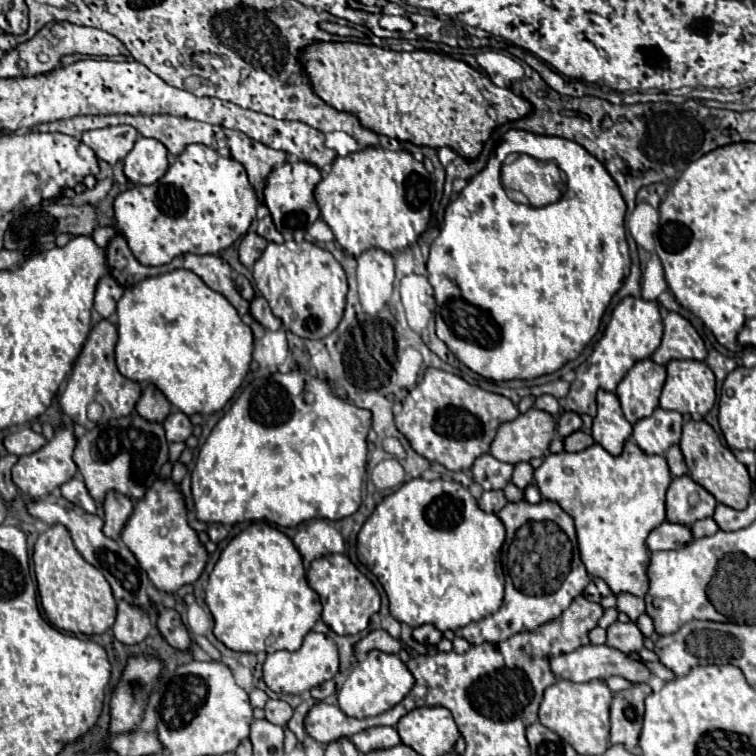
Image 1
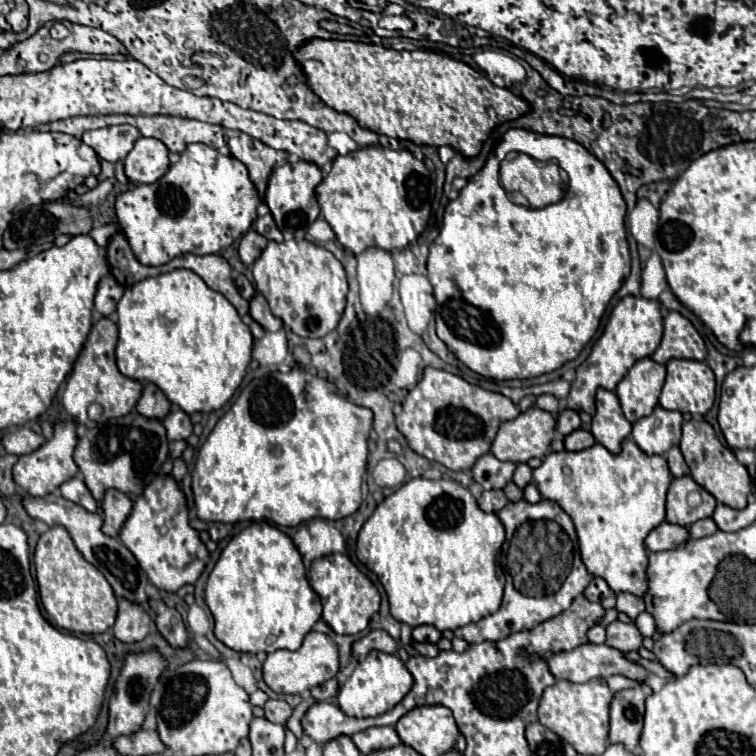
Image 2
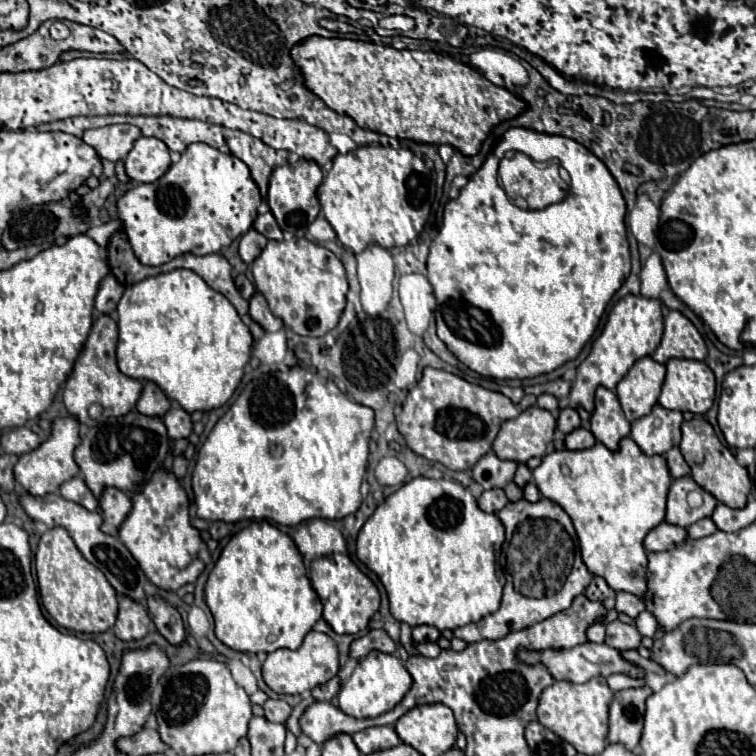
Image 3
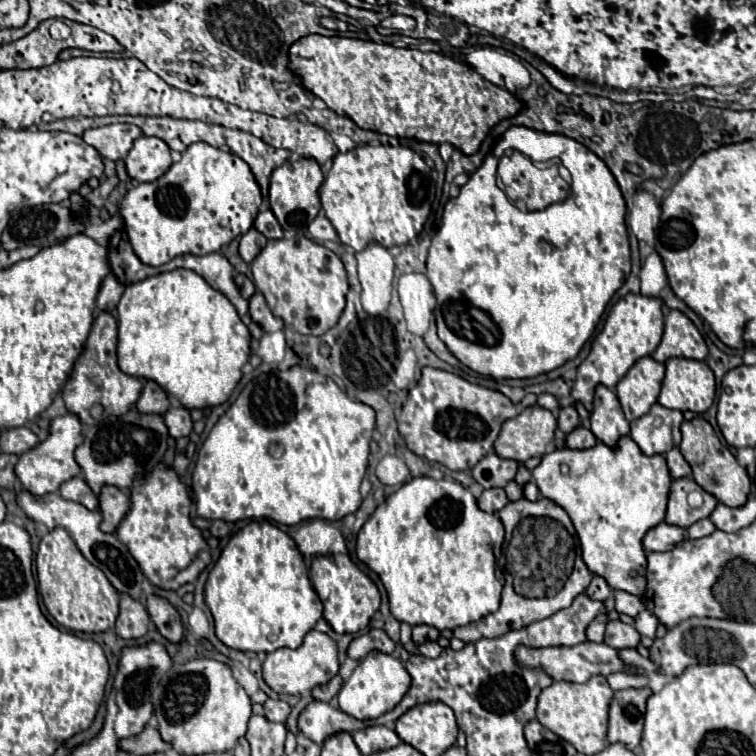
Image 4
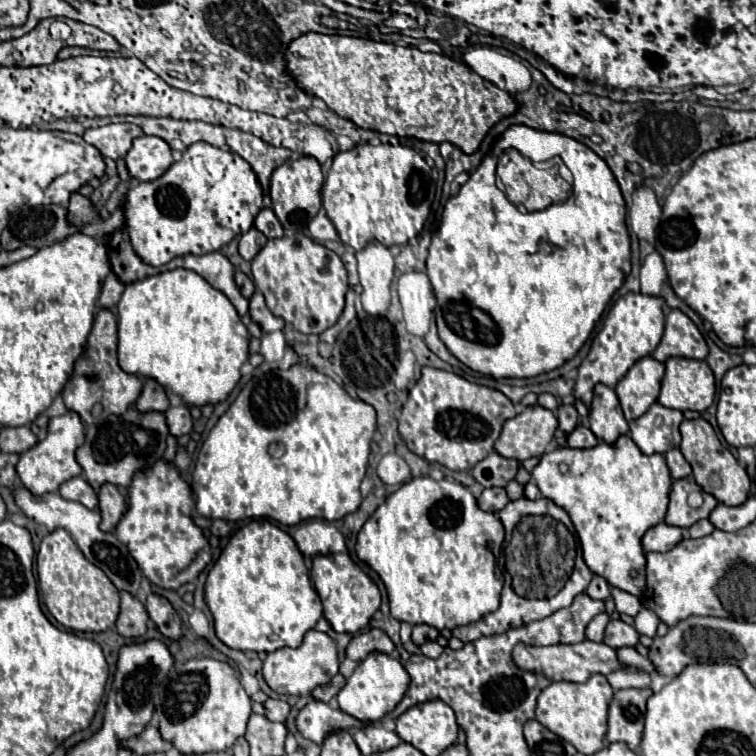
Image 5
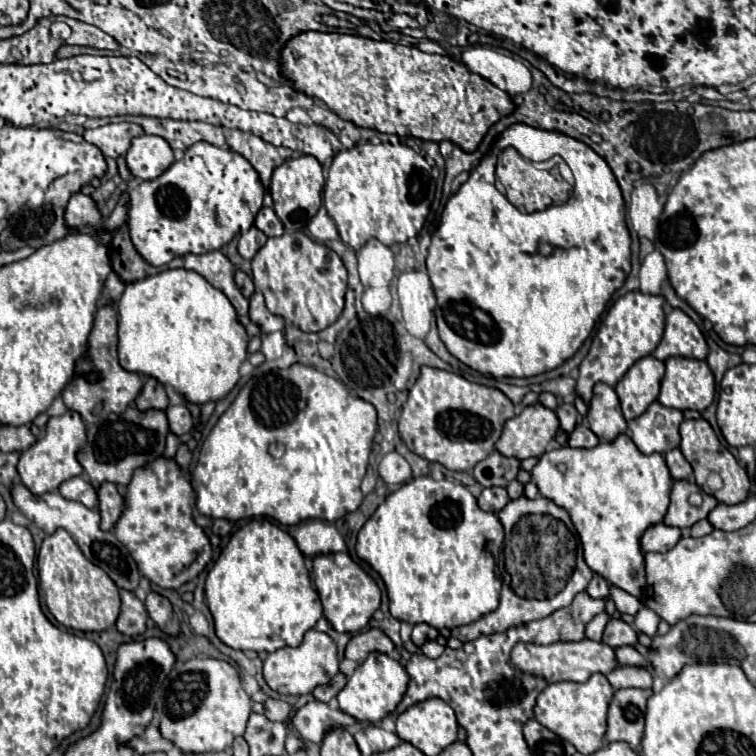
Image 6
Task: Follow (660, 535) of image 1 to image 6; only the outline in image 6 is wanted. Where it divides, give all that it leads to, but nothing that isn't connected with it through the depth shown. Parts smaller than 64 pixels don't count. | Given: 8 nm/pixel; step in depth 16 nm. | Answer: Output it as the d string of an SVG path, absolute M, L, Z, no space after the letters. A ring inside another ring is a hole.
M654 524L650 526L642 538L640 538L640 548L642 552L668 552L668 548L676 546L676 540L680 540L682 530L666 524Z

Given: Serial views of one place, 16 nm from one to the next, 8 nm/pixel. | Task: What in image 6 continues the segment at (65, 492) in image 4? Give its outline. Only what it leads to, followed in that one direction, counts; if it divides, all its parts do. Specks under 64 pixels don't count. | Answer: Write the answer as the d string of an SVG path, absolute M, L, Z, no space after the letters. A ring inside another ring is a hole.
M76 476L76 478L70 478L66 482L60 484L58 492L68 498L68 500L76 500L76 502L82 502L84 506L88 508L94 508L98 504L98 498L96 498L96 490L90 482L86 482L84 478Z

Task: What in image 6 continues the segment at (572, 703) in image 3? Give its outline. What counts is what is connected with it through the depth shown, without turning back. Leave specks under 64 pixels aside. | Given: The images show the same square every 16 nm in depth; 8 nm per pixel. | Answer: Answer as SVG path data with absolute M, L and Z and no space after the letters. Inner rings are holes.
M594 674L588 682L554 682L548 684L534 706L534 718L552 730L556 736L568 740L578 752L592 754L602 748L604 744L604 732L606 732L606 714L608 704L612 700L614 688L606 680L604 674Z

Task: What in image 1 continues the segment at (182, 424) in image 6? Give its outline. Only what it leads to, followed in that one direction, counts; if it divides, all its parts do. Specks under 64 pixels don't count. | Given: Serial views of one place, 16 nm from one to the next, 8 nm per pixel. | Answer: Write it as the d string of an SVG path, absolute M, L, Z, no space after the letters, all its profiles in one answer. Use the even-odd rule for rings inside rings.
M180 410L168 414L168 420L164 420L164 428L166 428L168 442L182 442L192 434L190 418Z

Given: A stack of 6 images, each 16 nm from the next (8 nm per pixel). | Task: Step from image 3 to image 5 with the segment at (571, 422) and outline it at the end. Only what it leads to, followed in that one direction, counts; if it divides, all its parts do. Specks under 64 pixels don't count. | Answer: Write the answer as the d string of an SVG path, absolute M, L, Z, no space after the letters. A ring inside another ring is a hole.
M560 404L558 406L558 422L560 422L560 430L570 434L576 424L578 424L578 412L574 408L574 404Z

